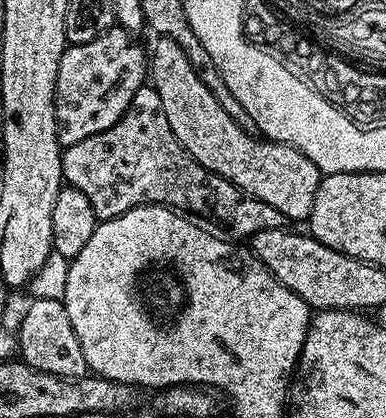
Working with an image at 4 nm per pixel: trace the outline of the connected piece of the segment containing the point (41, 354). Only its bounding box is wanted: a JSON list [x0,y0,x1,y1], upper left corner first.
[18,299,89,377]

